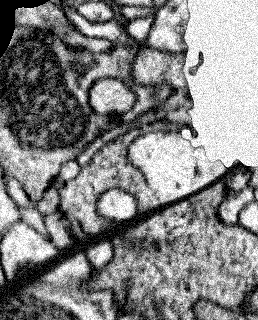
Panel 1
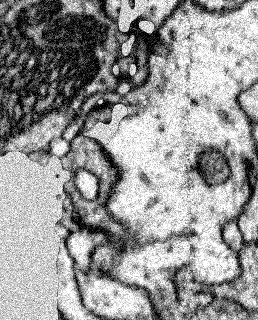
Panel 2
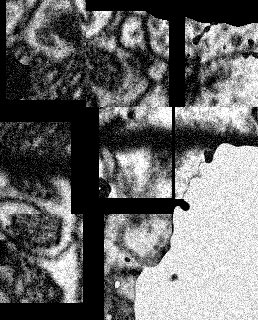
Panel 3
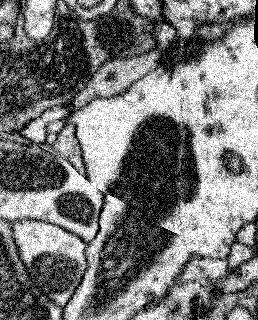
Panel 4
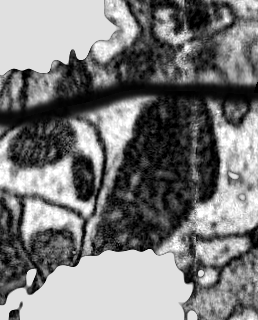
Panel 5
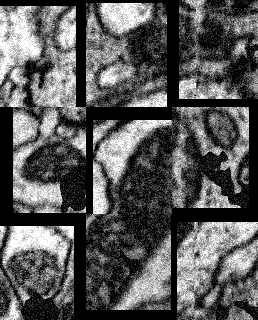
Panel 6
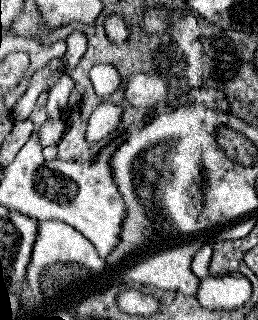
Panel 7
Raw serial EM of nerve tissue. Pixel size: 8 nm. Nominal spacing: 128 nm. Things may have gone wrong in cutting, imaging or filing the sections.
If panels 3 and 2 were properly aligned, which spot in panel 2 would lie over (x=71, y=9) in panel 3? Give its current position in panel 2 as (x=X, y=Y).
(x=66, y=0)

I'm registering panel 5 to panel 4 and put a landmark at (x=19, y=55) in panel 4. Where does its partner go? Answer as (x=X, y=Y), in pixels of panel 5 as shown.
(x=23, y=83)

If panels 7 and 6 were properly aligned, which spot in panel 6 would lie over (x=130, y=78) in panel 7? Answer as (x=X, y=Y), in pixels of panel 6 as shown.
(x=119, y=67)

